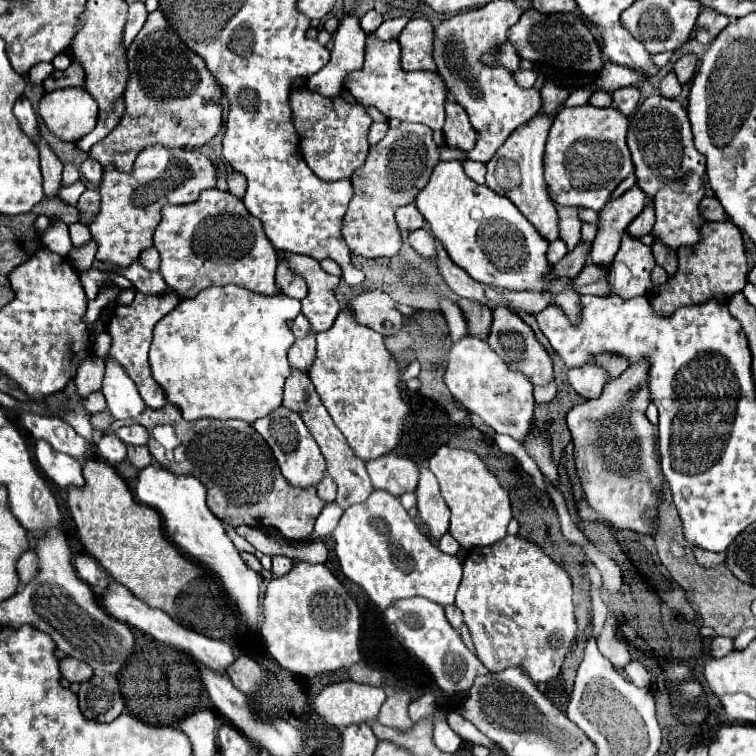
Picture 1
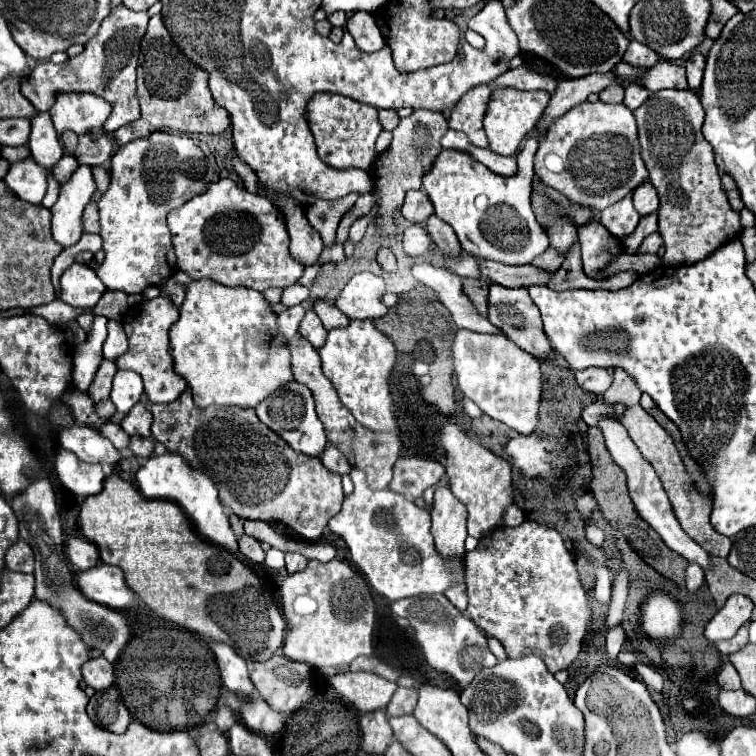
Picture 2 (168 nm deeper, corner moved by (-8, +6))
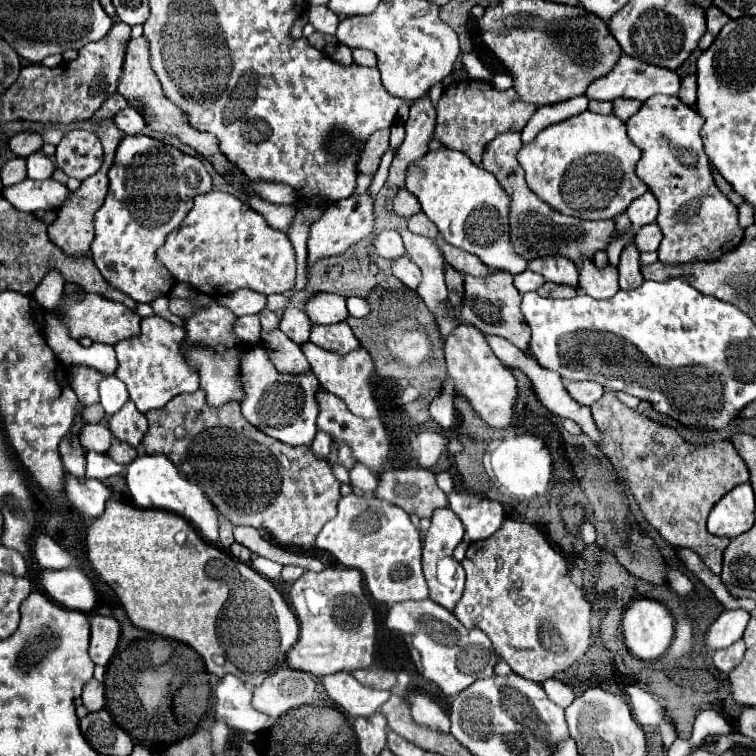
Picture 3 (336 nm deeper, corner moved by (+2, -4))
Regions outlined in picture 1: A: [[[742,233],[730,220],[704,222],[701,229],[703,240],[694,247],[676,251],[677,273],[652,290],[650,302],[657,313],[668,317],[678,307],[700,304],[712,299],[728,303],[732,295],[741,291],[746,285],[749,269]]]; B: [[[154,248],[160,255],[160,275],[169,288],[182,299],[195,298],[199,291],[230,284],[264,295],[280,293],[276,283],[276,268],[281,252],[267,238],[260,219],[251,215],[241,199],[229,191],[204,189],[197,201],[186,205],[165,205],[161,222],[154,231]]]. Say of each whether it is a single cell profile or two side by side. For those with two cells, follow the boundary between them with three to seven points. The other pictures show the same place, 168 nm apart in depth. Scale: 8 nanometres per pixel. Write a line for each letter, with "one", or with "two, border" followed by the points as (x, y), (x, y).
A: one
B: one

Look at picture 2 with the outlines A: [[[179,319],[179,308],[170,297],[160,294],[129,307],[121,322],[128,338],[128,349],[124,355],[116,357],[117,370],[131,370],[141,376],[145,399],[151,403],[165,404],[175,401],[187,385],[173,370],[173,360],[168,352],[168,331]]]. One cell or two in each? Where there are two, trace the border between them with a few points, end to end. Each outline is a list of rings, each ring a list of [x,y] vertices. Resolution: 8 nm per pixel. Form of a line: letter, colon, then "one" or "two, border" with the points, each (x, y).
A: one

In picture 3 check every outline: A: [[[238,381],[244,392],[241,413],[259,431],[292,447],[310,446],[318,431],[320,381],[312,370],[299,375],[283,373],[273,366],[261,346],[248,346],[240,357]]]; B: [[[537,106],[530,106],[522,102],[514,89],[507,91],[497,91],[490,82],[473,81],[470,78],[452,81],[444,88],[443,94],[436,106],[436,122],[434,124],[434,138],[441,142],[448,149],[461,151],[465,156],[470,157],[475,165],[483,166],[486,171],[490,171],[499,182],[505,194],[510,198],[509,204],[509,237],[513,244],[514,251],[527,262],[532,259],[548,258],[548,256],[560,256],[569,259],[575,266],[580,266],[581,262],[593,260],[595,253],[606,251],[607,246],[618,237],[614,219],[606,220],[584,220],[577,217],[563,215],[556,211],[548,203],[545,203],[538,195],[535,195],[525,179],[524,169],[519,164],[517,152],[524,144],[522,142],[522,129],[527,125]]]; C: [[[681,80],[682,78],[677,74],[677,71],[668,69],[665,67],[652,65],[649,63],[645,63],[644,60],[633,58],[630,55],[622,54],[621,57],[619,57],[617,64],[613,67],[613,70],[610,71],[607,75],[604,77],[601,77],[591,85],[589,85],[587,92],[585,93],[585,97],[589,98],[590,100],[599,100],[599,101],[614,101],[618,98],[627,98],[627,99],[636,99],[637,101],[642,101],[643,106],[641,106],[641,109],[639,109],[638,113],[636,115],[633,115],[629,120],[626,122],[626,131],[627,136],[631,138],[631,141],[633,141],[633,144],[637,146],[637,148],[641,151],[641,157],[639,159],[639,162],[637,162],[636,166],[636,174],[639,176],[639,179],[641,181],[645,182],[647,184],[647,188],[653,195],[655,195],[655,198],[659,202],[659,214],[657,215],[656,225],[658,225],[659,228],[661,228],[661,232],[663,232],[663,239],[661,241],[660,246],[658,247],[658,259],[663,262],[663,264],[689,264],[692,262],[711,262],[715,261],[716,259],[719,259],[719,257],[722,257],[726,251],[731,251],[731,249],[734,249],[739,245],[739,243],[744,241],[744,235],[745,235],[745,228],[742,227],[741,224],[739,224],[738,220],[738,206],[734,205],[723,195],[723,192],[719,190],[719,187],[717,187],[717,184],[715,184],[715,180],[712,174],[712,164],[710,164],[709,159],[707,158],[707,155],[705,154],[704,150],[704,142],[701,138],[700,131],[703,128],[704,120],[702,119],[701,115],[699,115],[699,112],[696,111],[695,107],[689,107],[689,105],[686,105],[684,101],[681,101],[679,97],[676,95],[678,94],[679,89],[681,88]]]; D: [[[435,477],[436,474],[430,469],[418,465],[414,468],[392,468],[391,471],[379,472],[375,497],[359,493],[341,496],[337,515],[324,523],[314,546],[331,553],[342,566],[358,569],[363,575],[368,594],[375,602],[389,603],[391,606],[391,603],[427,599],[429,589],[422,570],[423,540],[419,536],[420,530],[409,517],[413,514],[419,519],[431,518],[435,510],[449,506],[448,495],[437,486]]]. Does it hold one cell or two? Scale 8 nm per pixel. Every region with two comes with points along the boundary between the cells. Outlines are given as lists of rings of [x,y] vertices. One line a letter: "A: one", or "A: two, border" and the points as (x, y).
A: one
B: two, border (520, 132), (508, 130), (497, 134), (484, 147), (481, 165)
C: two, border (675, 96), (658, 93), (643, 102)
D: two, border (375, 497), (401, 506), (409, 514)

